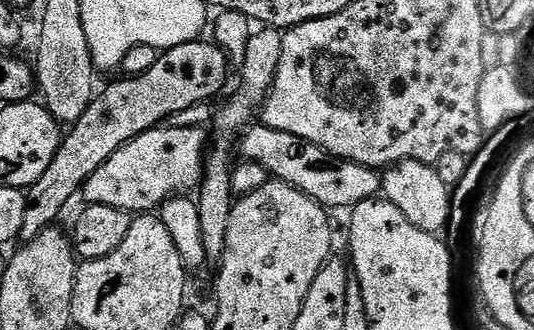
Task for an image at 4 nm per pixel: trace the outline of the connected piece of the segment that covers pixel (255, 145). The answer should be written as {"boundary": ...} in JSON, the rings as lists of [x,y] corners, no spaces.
{"boundary":[[[266,126],[248,127],[242,133],[242,159],[257,162],[267,171],[268,177],[279,180],[282,184],[296,188],[299,192],[322,204],[324,209],[350,209],[352,206],[374,200],[381,192],[381,176],[376,169],[355,164],[352,160],[339,160],[330,156],[316,144],[305,142],[293,134],[285,134],[281,130],[273,130]]]}

